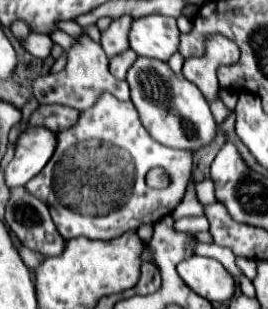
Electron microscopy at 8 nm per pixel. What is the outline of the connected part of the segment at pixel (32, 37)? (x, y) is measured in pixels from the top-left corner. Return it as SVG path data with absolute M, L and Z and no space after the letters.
M30 32L26 40L20 40L22 48L26 52L30 52L36 58L46 58L50 56L50 48L52 48L52 40L48 34L40 34L40 32Z

